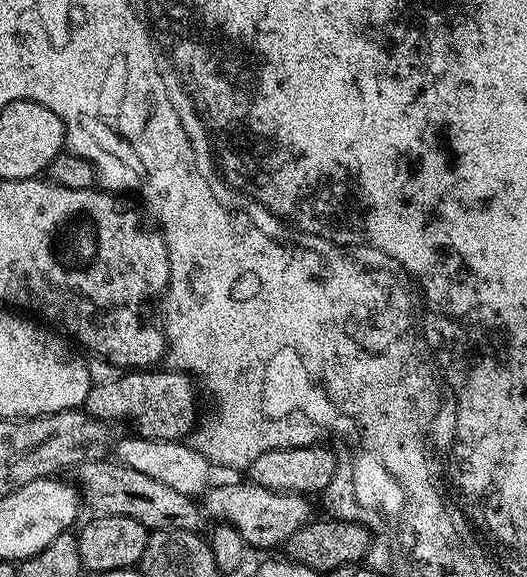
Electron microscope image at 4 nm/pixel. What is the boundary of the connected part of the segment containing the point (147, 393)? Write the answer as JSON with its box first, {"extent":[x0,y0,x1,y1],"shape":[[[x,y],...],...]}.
{"extent":[82,367,197,442],"shape":[[[153,367],[116,376],[120,377],[113,381],[100,379],[93,384],[82,406],[85,413],[105,423],[129,421],[139,436],[150,440],[183,442],[195,430],[197,386],[189,374],[177,373],[171,367]]]}

